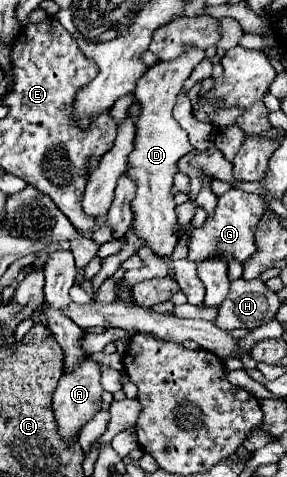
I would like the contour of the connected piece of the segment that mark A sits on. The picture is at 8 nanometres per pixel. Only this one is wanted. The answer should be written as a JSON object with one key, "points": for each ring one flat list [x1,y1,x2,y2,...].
{"points":[[87,355,71,373,65,371,63,377,59,379,59,385,53,395,53,411,55,411,55,419,59,425,59,433,67,443,71,443,73,437,83,429,83,425,93,417,93,413,99,411,101,393,103,393,99,377,101,377,99,363]]}

